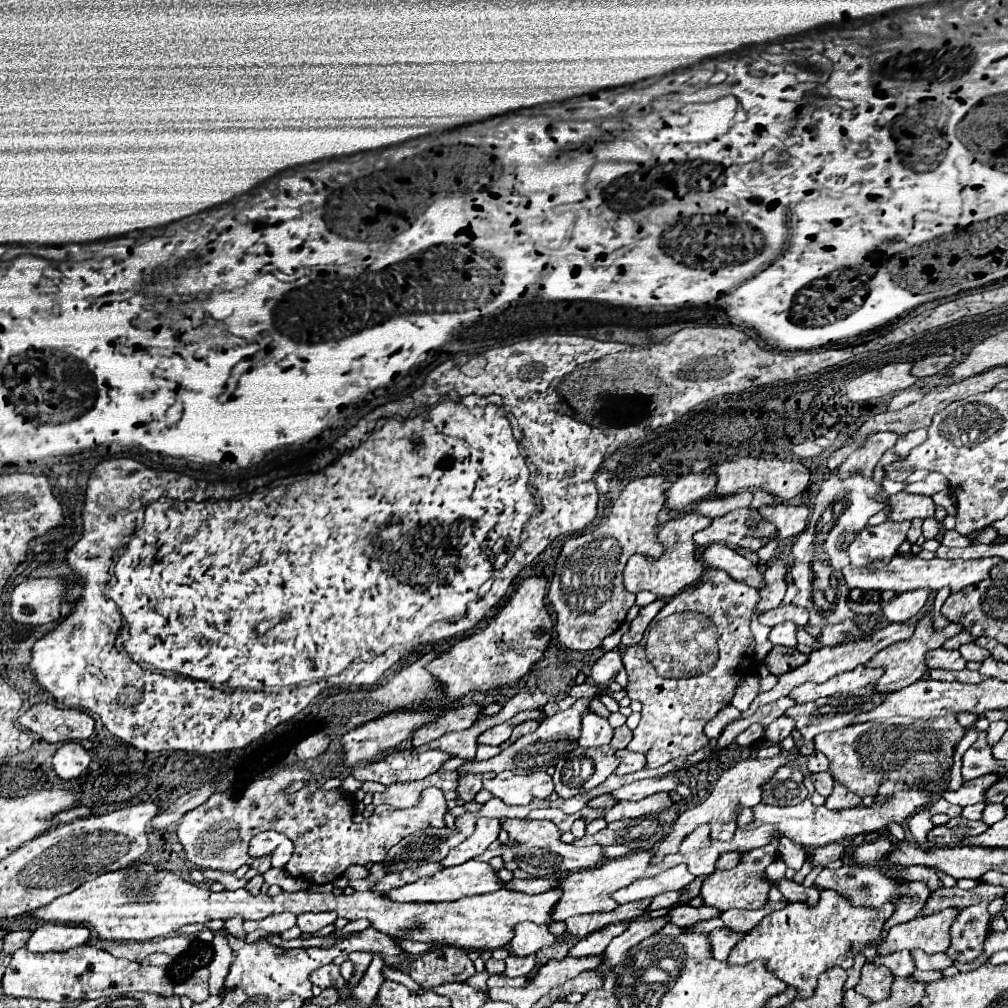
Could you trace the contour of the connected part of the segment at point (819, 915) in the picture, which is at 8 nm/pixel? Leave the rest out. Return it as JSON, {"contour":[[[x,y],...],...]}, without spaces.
{"contour":[[[826,889],[822,891],[820,903],[816,907],[790,903],[786,905],[786,909],[774,911],[764,917],[752,931],[742,937],[742,941],[738,941],[738,945],[734,945],[726,963],[746,965],[750,961],[762,959],[770,973],[774,973],[788,987],[796,989],[796,999],[806,999],[814,995],[820,973],[836,965],[842,969],[850,969],[858,953],[882,941],[882,927],[892,911],[892,903],[886,903],[882,909],[852,907],[844,895]]]}

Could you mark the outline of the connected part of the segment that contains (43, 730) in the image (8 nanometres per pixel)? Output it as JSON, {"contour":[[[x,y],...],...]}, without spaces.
{"contour":[[[50,703],[32,705],[24,715],[20,715],[20,725],[48,743],[82,741],[94,731],[94,719],[78,709],[60,709]]]}

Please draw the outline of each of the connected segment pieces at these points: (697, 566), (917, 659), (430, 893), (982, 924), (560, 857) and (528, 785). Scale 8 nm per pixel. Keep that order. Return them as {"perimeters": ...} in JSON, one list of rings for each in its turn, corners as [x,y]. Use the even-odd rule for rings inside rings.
{"perimeters":[[[[688,513],[684,517],[668,521],[664,527],[660,527],[658,541],[664,545],[662,557],[656,559],[654,563],[648,563],[642,555],[632,555],[626,563],[626,569],[624,569],[624,589],[630,591],[630,593],[638,593],[638,591],[646,589],[646,591],[652,591],[658,597],[674,597],[684,587],[694,585],[694,581],[698,581],[698,577],[702,575],[704,565],[696,557],[696,543],[692,539],[692,535],[700,529],[706,529],[710,523],[712,521],[704,515]],[[690,557],[694,557],[694,559],[690,559]]],[[[928,615],[922,617],[922,619],[918,621],[918,627],[916,627],[912,639],[898,641],[898,643],[894,643],[894,645],[882,649],[880,653],[876,653],[876,655],[872,657],[870,663],[866,663],[866,665],[870,665],[870,667],[882,667],[882,669],[884,669],[884,675],[874,683],[876,691],[878,691],[878,693],[898,691],[898,689],[904,689],[904,687],[912,685],[914,681],[922,679],[924,673],[926,673],[926,661],[924,661],[926,651],[932,651],[932,649],[936,649],[936,647],[942,647],[942,643],[944,643],[946,639],[958,635],[960,631],[962,631],[962,625],[958,625],[958,623],[950,623],[950,625],[944,627],[942,631],[934,631],[934,629],[932,629],[932,619],[930,619]]],[[[470,859],[458,867],[448,867],[440,873],[436,873],[434,877],[428,877],[428,879],[418,879],[410,885],[404,885],[400,889],[392,889],[388,891],[386,895],[394,901],[456,901],[460,897],[466,897],[466,895],[480,895],[480,893],[494,893],[502,889],[502,883],[500,883],[500,877],[498,877],[498,871],[490,867],[490,863],[482,863],[482,861],[476,861],[476,859]]],[[[988,903],[964,907],[950,927],[950,947],[944,951],[952,961],[972,963],[984,953],[986,927],[988,927]]],[[[506,819],[502,825],[512,841],[518,841],[520,845],[514,847],[516,863],[520,869],[524,869],[530,877],[550,877],[550,875],[566,875],[574,873],[578,869],[592,869],[594,865],[602,865],[606,861],[604,847],[592,845],[592,847],[576,847],[562,843],[560,831],[552,821],[530,821],[530,819]]],[[[504,771],[494,779],[486,779],[484,789],[488,789],[504,803],[526,805],[528,801],[532,801],[532,797],[546,799],[548,795],[552,795],[554,783],[546,771],[536,771],[530,775],[514,775],[512,771]]]]}

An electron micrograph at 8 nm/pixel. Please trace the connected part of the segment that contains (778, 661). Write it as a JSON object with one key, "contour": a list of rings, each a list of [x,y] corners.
{"contour":[[[774,647],[768,655],[766,655],[766,667],[772,675],[782,675],[786,671],[792,671],[796,667],[800,667],[802,663],[806,663],[808,657],[802,655],[798,649],[794,647]]]}

